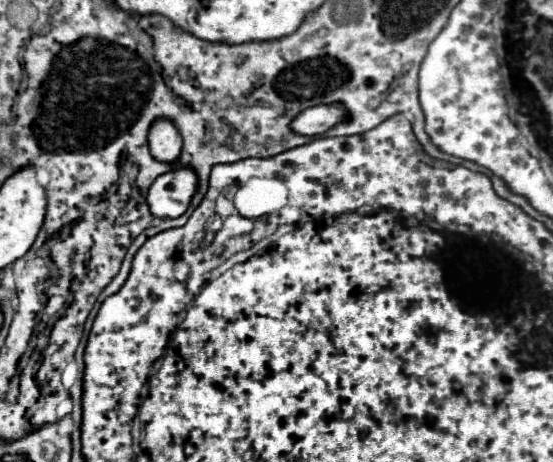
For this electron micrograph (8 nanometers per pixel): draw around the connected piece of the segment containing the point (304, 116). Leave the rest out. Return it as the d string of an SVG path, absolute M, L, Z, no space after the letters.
M317 105L311 109L301 111L293 121L291 121L291 129L297 135L321 135L327 129L331 129L333 125L337 125L339 121L345 119L345 109L341 105Z

